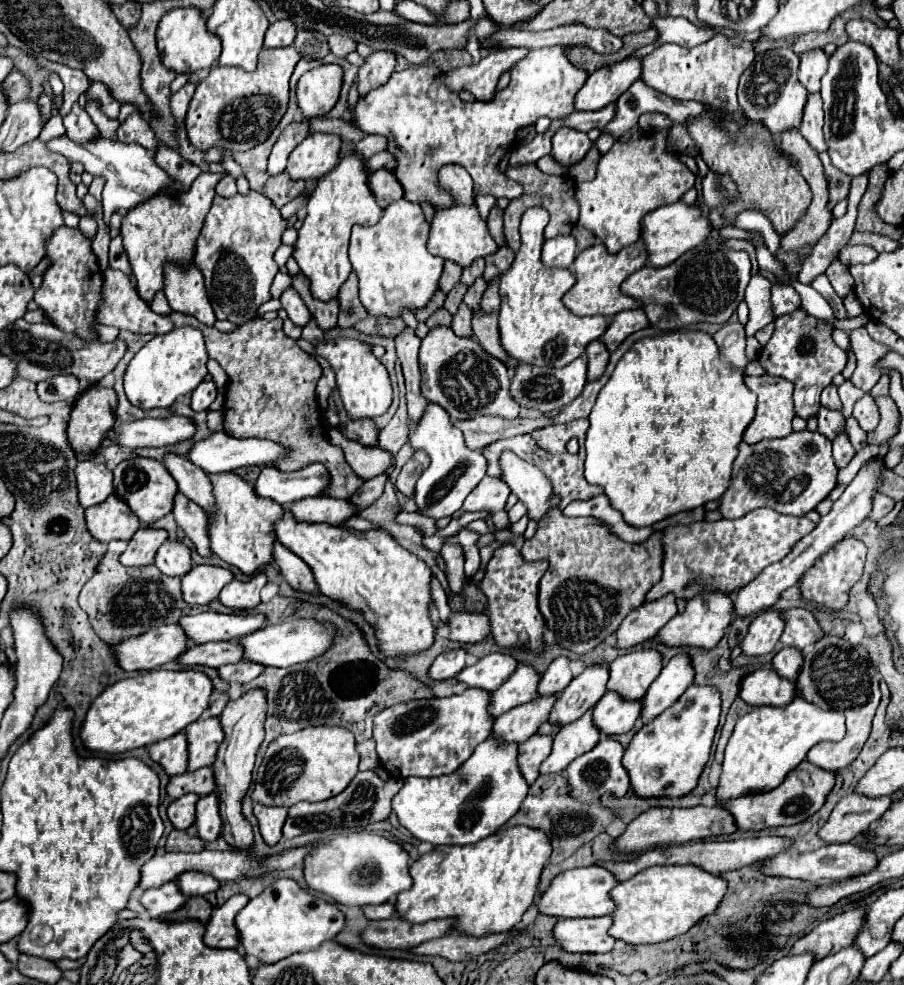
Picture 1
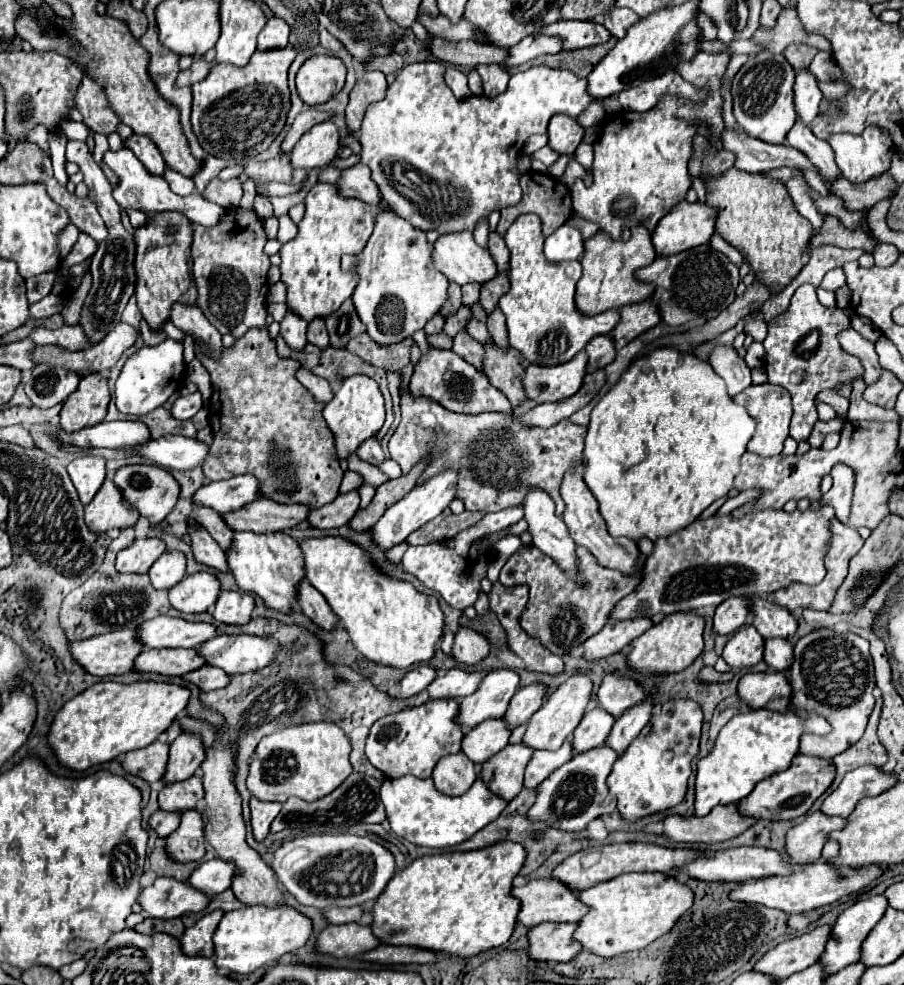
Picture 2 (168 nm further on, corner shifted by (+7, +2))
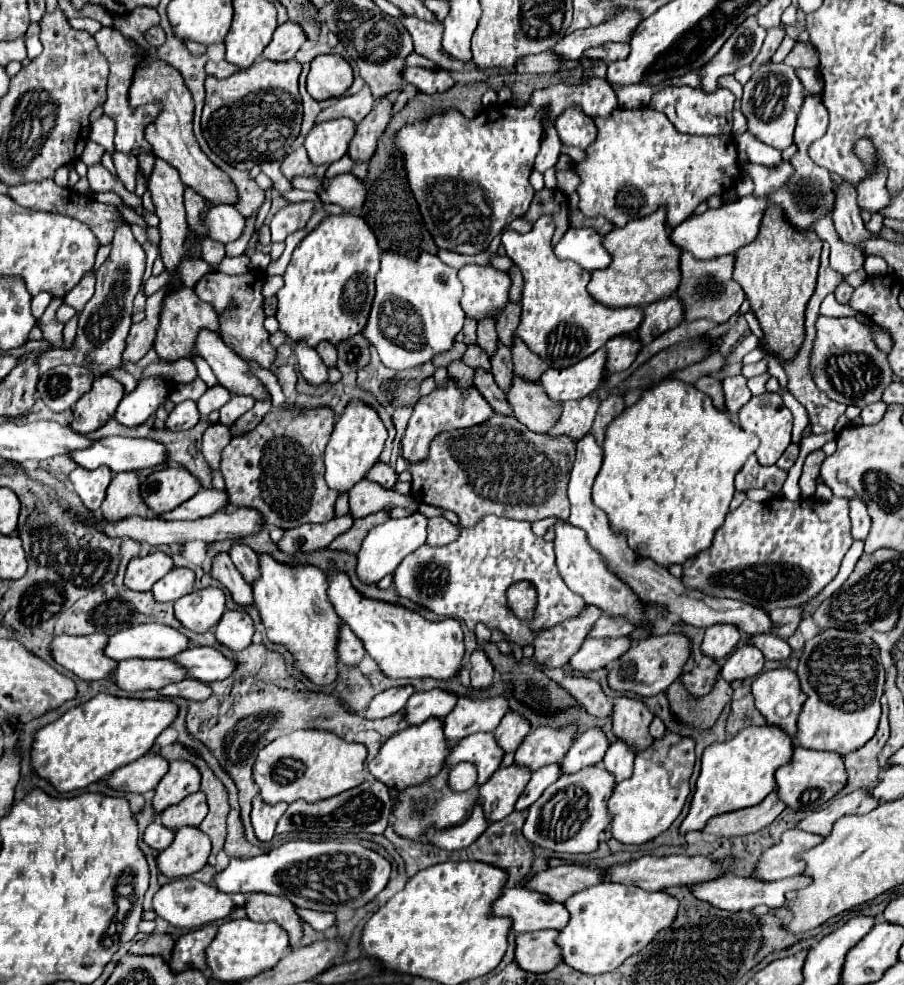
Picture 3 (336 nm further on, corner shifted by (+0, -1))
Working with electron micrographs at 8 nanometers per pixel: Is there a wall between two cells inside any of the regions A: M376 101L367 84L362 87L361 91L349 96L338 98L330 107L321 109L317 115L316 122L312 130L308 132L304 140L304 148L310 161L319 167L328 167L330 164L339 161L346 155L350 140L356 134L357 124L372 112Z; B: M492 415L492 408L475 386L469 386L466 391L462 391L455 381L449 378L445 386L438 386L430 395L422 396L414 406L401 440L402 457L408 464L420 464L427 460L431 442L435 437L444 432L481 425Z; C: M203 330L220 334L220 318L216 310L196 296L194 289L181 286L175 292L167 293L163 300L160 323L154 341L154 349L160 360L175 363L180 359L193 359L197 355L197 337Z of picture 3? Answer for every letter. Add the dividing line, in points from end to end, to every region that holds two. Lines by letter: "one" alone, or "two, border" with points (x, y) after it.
A: two, border (315, 123), (340, 116), (348, 116), (357, 123)
B: one
C: one

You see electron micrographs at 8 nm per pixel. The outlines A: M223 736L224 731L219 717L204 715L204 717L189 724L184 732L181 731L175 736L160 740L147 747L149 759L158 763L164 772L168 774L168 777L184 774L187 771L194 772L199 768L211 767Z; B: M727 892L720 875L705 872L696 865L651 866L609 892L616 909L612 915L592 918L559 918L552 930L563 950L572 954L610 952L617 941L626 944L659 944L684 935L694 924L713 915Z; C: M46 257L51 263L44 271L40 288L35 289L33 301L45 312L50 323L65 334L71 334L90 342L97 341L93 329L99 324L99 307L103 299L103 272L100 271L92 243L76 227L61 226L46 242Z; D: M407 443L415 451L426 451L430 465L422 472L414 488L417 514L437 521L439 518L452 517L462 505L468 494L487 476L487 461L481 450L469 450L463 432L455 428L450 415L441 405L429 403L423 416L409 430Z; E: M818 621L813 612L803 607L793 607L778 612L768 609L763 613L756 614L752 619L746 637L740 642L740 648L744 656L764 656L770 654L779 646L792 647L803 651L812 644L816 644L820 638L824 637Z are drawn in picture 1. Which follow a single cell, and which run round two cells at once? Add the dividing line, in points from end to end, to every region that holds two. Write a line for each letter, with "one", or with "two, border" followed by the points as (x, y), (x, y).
A: two, border (184, 732), (187, 743), (185, 767), (187, 770)
B: two, border (611, 915), (611, 923), (607, 931), (617, 940)
C: one
D: one
E: two, border (781, 612), (780, 616), (784, 622), (778, 640), (780, 645)

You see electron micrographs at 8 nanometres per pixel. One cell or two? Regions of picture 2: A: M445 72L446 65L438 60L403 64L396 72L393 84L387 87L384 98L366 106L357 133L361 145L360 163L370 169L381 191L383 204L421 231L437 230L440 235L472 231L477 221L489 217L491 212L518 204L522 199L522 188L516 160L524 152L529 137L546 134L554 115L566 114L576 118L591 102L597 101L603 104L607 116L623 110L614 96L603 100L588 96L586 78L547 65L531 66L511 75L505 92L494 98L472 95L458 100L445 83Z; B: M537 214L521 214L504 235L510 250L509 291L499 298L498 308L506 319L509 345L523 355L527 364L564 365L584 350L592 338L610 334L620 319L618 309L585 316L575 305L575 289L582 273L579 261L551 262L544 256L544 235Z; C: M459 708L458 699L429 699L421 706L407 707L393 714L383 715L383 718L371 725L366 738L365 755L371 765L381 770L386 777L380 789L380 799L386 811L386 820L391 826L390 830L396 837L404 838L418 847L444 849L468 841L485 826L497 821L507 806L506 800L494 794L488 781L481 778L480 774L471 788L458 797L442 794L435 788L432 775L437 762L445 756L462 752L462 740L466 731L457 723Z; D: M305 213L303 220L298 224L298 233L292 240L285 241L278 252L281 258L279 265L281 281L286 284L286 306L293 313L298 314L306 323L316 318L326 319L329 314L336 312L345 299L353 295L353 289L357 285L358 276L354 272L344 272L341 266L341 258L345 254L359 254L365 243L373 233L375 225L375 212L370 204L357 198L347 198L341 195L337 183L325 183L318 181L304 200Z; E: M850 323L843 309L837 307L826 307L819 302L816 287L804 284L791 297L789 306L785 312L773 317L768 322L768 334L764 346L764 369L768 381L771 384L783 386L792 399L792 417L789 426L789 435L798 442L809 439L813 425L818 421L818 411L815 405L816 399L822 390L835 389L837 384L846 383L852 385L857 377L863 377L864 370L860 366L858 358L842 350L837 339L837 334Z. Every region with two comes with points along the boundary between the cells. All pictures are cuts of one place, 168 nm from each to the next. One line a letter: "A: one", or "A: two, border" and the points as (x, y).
A: one
B: one
C: two, border (431, 777), (424, 778), (406, 774), (386, 779)
D: one
E: one

